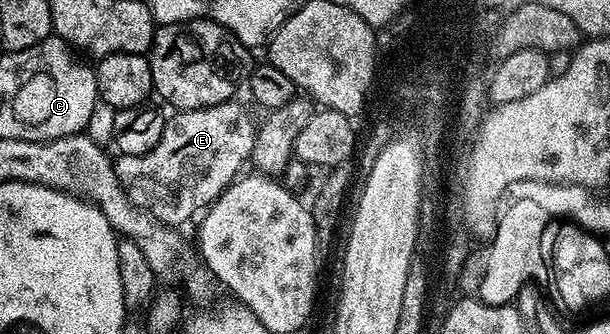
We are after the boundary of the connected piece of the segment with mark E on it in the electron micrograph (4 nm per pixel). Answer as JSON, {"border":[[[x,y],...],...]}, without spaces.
{"border":[[[237,102],[210,105],[202,109],[175,111],[163,126],[156,146],[139,156],[119,155],[114,160],[114,170],[128,198],[152,218],[162,224],[182,226],[185,220],[197,217],[207,206],[217,200],[224,189],[239,179],[242,167],[247,167],[252,148],[258,137],[256,120],[253,120]]]}

